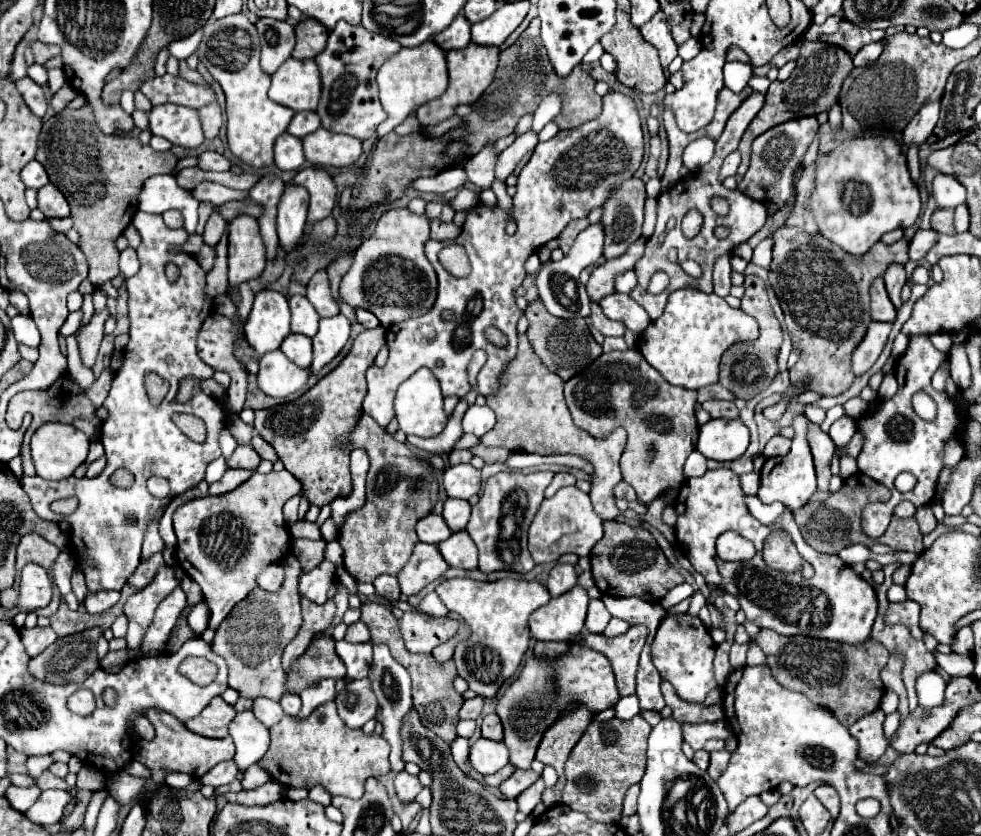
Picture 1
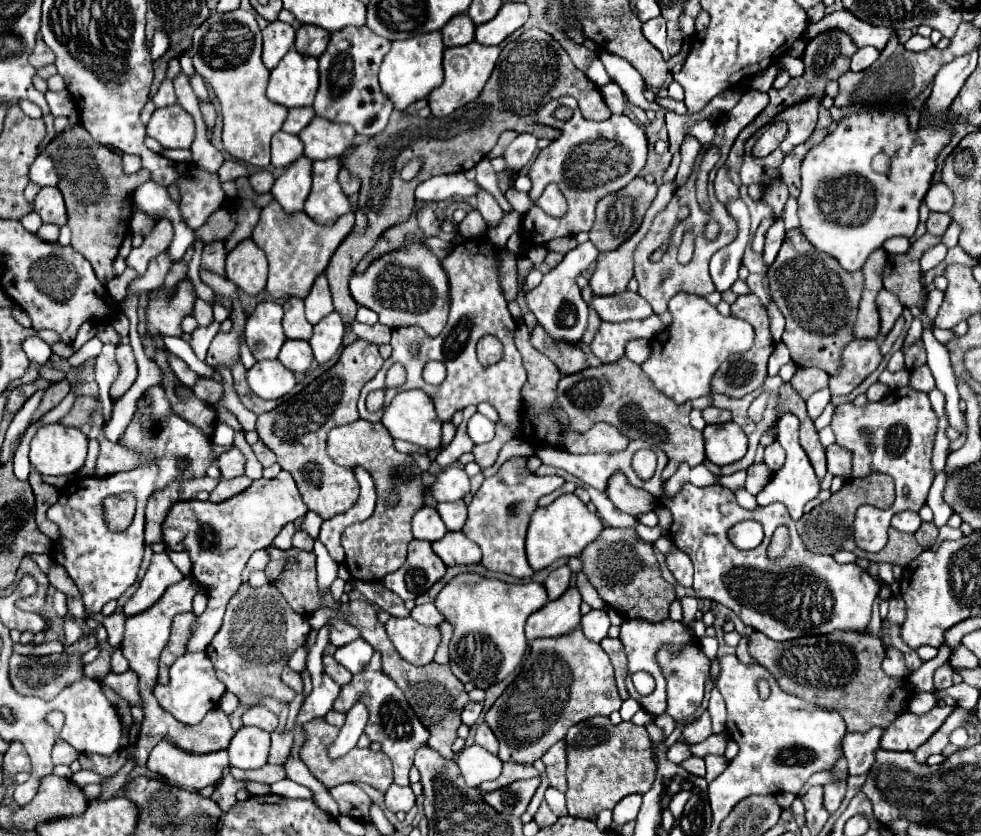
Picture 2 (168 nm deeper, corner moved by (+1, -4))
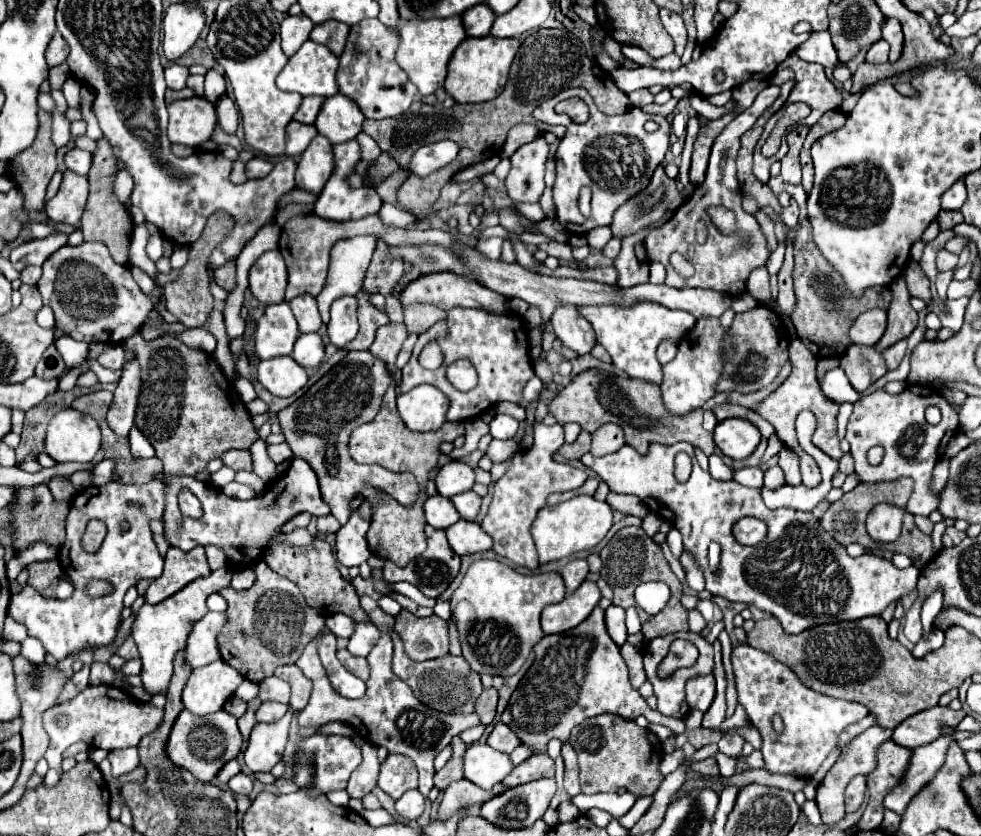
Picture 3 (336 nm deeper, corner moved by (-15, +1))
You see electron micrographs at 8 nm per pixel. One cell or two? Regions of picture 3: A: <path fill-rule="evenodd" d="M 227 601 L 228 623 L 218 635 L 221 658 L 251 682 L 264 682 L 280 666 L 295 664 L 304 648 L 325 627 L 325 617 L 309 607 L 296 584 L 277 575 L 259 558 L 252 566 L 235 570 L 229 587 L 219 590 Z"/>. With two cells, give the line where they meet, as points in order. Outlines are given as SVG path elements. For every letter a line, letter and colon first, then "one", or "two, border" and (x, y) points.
A: two, border (251, 566), (255, 581), (250, 586), (245, 589), (230, 586)

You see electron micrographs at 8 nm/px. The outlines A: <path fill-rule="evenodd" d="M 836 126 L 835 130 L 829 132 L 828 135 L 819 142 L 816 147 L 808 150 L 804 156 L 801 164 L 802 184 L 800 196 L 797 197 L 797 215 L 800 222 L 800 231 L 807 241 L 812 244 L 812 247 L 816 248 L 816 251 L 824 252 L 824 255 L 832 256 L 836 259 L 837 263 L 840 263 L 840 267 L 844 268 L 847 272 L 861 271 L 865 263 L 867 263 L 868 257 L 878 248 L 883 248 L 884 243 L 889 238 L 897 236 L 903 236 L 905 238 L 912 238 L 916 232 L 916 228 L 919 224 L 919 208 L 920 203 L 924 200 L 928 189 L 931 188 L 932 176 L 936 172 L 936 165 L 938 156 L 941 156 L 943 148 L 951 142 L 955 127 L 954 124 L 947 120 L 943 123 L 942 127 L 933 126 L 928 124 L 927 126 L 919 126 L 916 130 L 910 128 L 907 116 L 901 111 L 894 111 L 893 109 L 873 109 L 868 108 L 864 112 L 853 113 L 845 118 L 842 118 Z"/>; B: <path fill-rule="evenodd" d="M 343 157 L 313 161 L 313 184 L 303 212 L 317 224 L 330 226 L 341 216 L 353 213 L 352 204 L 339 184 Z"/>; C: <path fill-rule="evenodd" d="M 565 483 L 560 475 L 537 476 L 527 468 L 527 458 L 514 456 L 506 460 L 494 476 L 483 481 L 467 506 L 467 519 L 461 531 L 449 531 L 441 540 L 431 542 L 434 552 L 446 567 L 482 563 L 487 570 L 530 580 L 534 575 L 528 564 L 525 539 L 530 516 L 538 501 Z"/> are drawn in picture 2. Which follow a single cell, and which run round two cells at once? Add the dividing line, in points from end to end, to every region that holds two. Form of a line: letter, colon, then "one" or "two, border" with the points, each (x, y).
A: one
B: one
C: two, border (461, 530), (480, 548), (481, 562)

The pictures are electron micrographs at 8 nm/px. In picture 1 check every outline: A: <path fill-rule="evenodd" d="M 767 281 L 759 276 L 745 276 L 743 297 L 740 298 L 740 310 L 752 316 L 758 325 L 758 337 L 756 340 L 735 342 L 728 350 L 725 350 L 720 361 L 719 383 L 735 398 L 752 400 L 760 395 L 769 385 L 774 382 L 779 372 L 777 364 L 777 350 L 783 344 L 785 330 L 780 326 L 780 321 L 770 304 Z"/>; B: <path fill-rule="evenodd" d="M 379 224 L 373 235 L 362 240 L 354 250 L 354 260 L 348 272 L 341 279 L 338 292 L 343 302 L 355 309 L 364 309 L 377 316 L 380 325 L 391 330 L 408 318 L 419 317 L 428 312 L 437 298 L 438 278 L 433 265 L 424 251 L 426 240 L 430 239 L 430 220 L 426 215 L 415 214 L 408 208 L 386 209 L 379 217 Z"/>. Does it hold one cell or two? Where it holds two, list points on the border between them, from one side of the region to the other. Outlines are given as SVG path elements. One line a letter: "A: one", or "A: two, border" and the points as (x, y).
A: one
B: one

